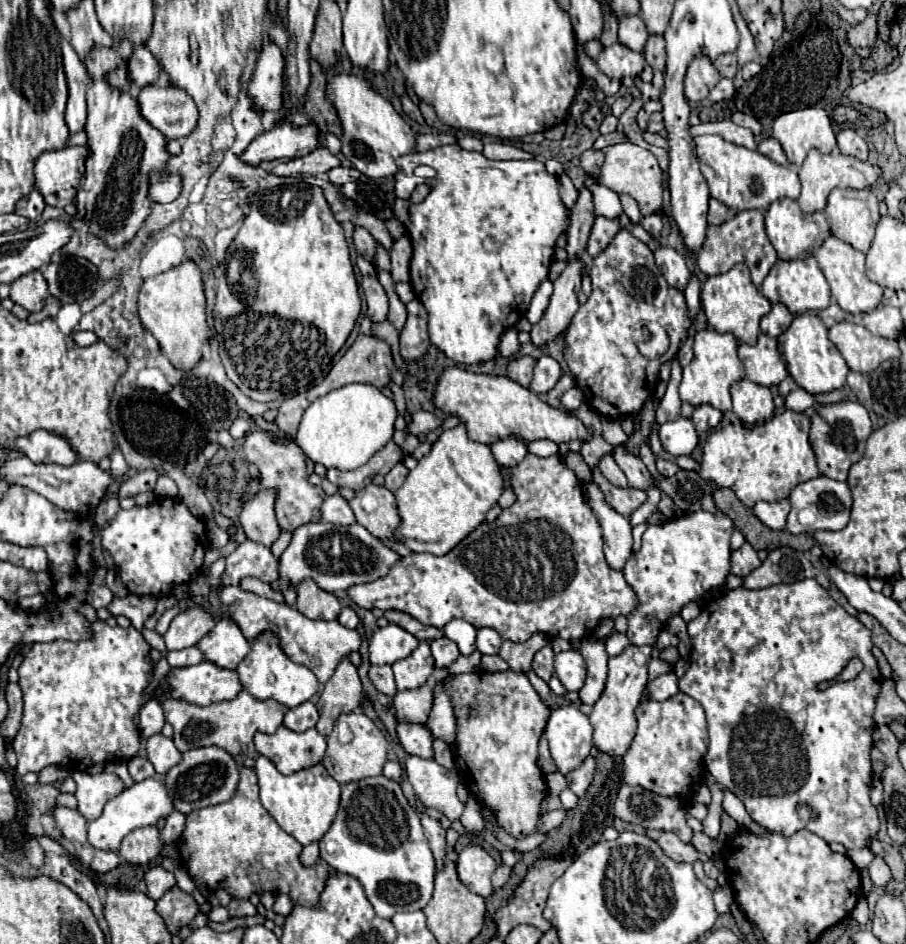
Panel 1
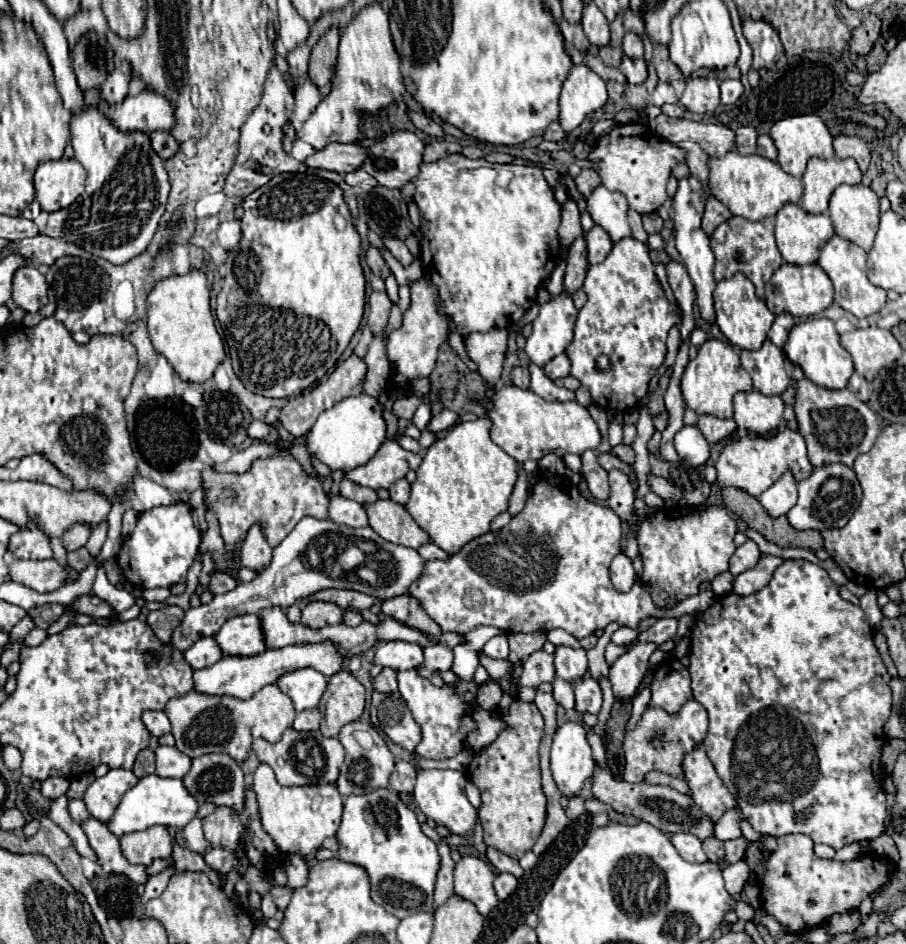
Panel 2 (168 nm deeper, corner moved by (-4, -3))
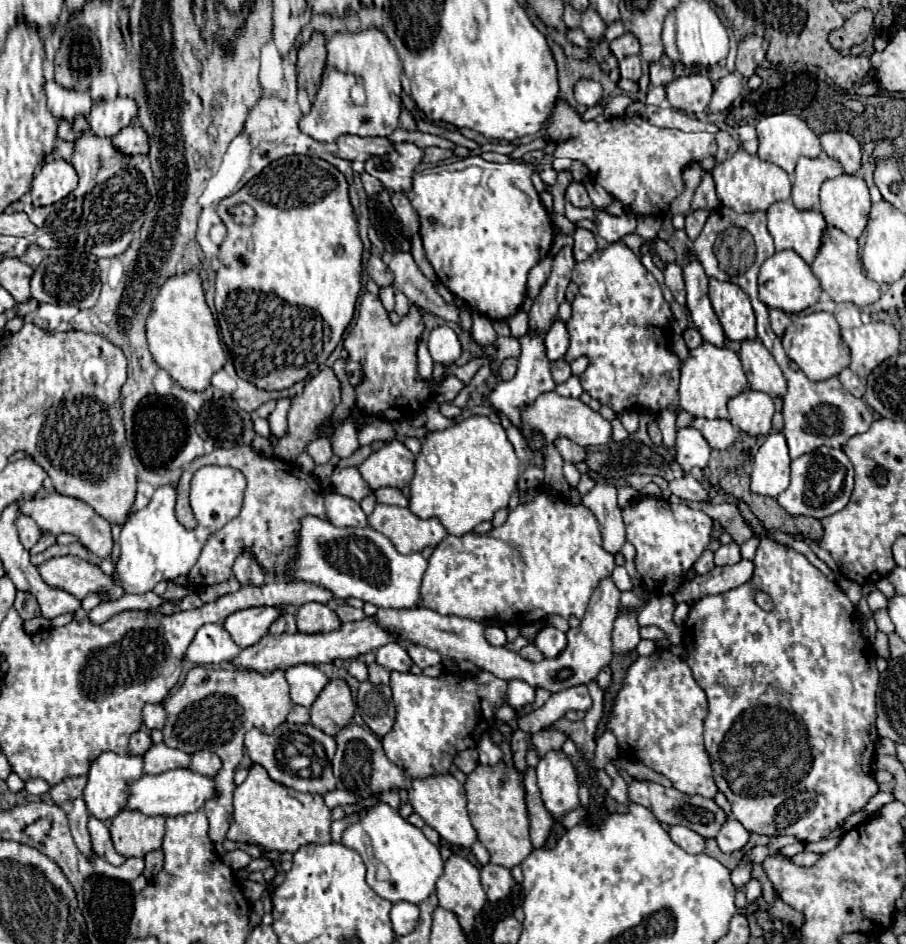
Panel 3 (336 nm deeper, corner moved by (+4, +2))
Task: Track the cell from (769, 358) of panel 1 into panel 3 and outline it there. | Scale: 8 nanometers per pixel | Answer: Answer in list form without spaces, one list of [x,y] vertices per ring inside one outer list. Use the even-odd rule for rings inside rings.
[[[744,341],[740,349],[740,361],[748,383],[754,391],[768,393],[770,397],[784,397],[786,381],[780,365],[774,361],[768,349],[764,349],[762,341]]]

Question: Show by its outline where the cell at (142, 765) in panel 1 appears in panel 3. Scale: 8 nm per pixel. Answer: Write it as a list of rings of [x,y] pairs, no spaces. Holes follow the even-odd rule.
[[[144,731],[132,733],[132,737],[130,737],[130,753],[132,755],[142,755],[144,751],[150,749],[150,745],[152,745],[152,741],[150,741],[148,733],[144,733]]]

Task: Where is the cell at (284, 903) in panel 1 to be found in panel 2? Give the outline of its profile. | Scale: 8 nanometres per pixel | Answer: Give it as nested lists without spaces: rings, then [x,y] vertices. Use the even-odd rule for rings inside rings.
[[[294,856],[290,862],[288,862],[288,882],[286,886],[290,890],[298,890],[298,888],[304,888],[306,882],[308,882],[308,874],[310,874],[310,866],[306,862],[304,856]]]

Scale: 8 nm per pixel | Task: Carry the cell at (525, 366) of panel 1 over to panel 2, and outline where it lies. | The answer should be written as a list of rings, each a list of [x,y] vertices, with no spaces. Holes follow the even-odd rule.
[[[516,366],[512,370],[512,382],[518,386],[518,388],[530,388],[530,370],[528,366]]]

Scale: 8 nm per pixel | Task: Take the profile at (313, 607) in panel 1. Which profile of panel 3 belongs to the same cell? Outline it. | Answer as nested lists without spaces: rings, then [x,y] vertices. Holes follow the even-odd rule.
[[[324,603],[300,605],[296,611],[296,623],[300,633],[330,633],[340,629],[340,619]]]

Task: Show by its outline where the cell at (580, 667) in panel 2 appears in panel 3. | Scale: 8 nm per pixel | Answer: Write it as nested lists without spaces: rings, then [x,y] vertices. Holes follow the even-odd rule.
[[[544,625],[538,631],[534,645],[544,653],[544,657],[556,657],[566,647],[566,635],[552,625]]]

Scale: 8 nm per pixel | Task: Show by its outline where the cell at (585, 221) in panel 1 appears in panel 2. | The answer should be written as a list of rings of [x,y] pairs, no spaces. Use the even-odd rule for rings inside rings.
[[[578,236],[568,252],[568,268],[564,276],[564,290],[574,294],[578,288],[582,288],[584,278],[588,272],[588,252],[586,252],[586,238]]]

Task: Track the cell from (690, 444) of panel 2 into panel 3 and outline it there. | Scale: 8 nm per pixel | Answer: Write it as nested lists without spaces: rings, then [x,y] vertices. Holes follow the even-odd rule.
[[[694,427],[678,429],[676,435],[676,461],[680,467],[690,473],[696,469],[704,469],[710,459],[710,445],[702,437],[702,433]]]

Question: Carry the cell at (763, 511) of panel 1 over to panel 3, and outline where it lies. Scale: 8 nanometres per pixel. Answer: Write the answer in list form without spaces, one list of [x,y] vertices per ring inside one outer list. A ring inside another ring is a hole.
[[[770,433],[754,455],[752,491],[778,497],[790,485],[790,457],[782,433]]]

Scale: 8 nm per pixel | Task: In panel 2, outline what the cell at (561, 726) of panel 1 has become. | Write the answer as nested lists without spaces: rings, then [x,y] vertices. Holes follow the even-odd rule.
[[[564,722],[558,726],[552,742],[552,752],[550,752],[550,768],[554,782],[558,784],[560,792],[564,796],[576,796],[584,784],[586,778],[590,778],[594,770],[594,758],[592,758],[592,748],[588,744],[588,732],[582,724],[578,722]]]

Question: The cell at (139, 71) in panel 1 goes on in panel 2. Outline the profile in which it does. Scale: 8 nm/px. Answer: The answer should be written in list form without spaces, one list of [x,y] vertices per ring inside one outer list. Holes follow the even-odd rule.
[[[122,62],[102,84],[102,98],[110,104],[122,102],[128,96],[130,82],[134,78],[136,78],[136,74],[132,74],[132,66],[128,66],[128,62]]]

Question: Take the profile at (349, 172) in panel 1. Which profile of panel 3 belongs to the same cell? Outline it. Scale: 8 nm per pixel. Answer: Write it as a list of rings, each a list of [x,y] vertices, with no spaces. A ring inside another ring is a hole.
[[[362,173],[362,183],[364,183],[364,189],[366,189],[366,193],[368,195],[376,195],[376,193],[380,193],[384,187],[382,187],[382,183],[376,179],[376,177],[372,177],[370,173]]]

